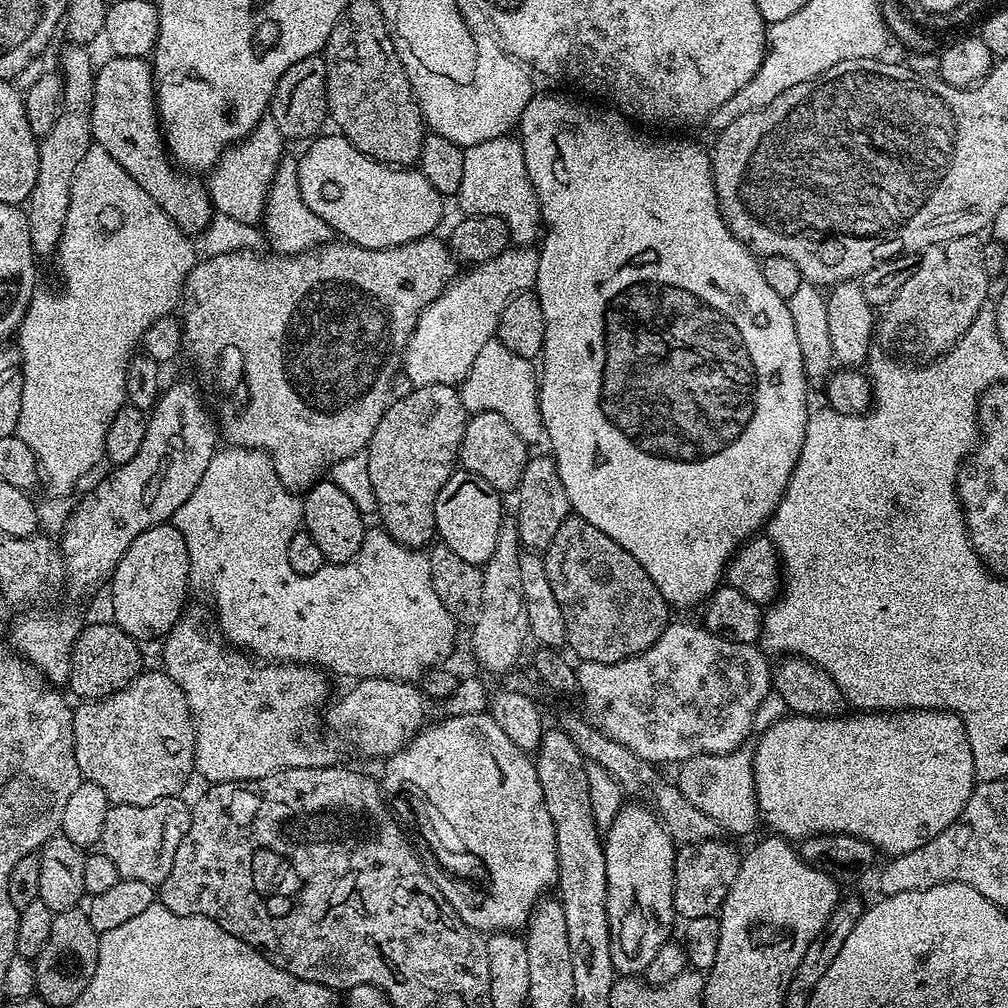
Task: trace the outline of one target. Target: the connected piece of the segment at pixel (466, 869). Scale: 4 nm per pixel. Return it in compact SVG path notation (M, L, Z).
M475 712L465 716L448 716L435 724L429 723L417 732L413 740L407 745L387 757L384 768L384 780L382 788L389 797L396 796L400 804L408 803L408 808L412 811L412 816L416 819L416 824L420 827L420 836L428 843L428 848L436 852L440 859L440 864L444 868L452 871L452 876L460 880L460 888L465 896L455 896L451 899L450 908L454 915L466 925L467 928L475 928L481 934L491 934L493 932L506 932L509 930L520 930L527 925L532 917L532 911L540 903L544 892L548 887L556 884L556 843L554 842L554 822L550 818L550 810L546 810L546 802L542 798L542 786L538 782L536 765L533 757L514 746L510 738L506 738L505 732L498 727L498 722L488 712Z

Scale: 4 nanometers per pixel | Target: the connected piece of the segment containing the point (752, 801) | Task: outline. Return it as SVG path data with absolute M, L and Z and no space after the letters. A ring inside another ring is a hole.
M745 743L733 751L718 755L700 755L679 765L676 785L688 800L704 813L710 814L726 832L746 834L758 824L756 780L753 777L751 747Z

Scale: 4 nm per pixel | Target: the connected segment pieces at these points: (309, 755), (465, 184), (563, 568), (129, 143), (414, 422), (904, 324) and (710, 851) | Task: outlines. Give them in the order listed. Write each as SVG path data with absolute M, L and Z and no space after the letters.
M188 614L162 640L163 671L182 686L182 694L188 696L192 711L196 727L195 771L199 775L201 772L205 781L225 784L228 780L257 780L282 768L329 767L333 763L332 752L326 745L320 744L320 732L316 729L322 724L321 717L320 720L316 717L316 708L323 709L330 700L329 677L319 667L307 664L257 662L243 651L229 646L223 635L213 625L212 628L206 621Z
M515 137L491 139L490 142L465 149L462 186L459 187L456 200L467 216L502 218L507 224L509 239L515 245L533 245L541 233L540 203L526 170L524 151Z
M570 514L564 519L562 526L558 526L558 534L554 534L550 546L543 549L542 555L546 578L550 578L554 598L558 598L558 610L562 610L562 618L566 618L567 647L572 647L573 654L580 656L581 661L603 664L622 662L626 658L642 654L654 642L658 642L670 620L670 605L662 598L658 586L654 586L650 574L646 574L646 570L638 566L638 558L622 550L622 546L618 546L614 538L602 534L598 526L590 526L586 518Z
M112 56L96 68L92 139L104 147L106 154L110 154L110 158L114 158L114 162L118 162L154 202L158 202L181 232L200 234L205 231L214 213L212 199L207 187L199 184L195 175L177 170L168 155L156 110L156 82L147 59Z
M450 384L413 387L412 392L406 394L406 398L392 400L382 414L382 422L378 422L366 449L370 466L370 486L374 486L376 512L381 520L379 523L384 531L402 546L423 549L433 543L436 536L436 499L442 486L446 486L457 467L462 434L469 419L470 413L462 406L459 391Z
M963 236L935 244L919 253L910 278L902 282L902 290L894 294L894 298L887 308L883 309L878 320L878 340L889 348L885 348L889 353L912 362L927 362L950 351L958 342L958 338L966 334L970 322L974 322L974 318L978 318L978 314L989 303L990 277L982 266L982 244L978 241L976 236Z
M723 839L703 840L697 844L685 844L677 847L676 865L674 866L674 906L676 907L677 917L685 921L694 918L706 918L707 916L716 916L720 907L724 904L726 894L734 882L734 878L740 869L741 857L736 856L736 852L728 844L723 844Z

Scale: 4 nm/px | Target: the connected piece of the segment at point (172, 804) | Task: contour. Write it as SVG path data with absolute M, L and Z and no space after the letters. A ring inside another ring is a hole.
M167 796L146 806L112 804L106 814L106 826L102 826L98 848L118 866L122 880L159 886L170 874L170 866L174 866L174 854L178 854L178 846L186 838L191 821L189 801L180 796Z

